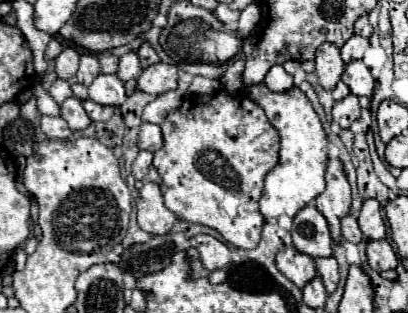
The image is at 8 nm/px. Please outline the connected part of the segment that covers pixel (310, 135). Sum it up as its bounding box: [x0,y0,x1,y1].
[249,84,329,218]

